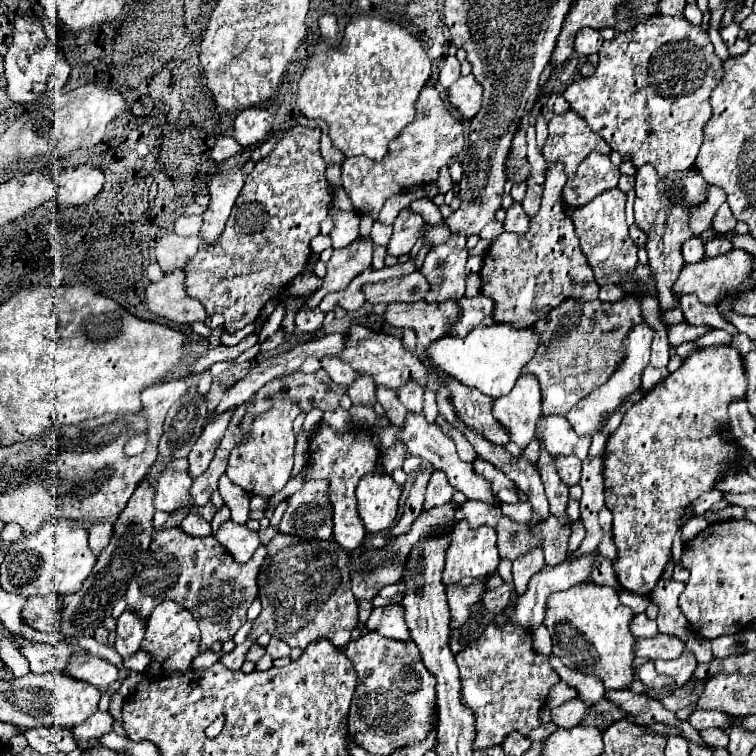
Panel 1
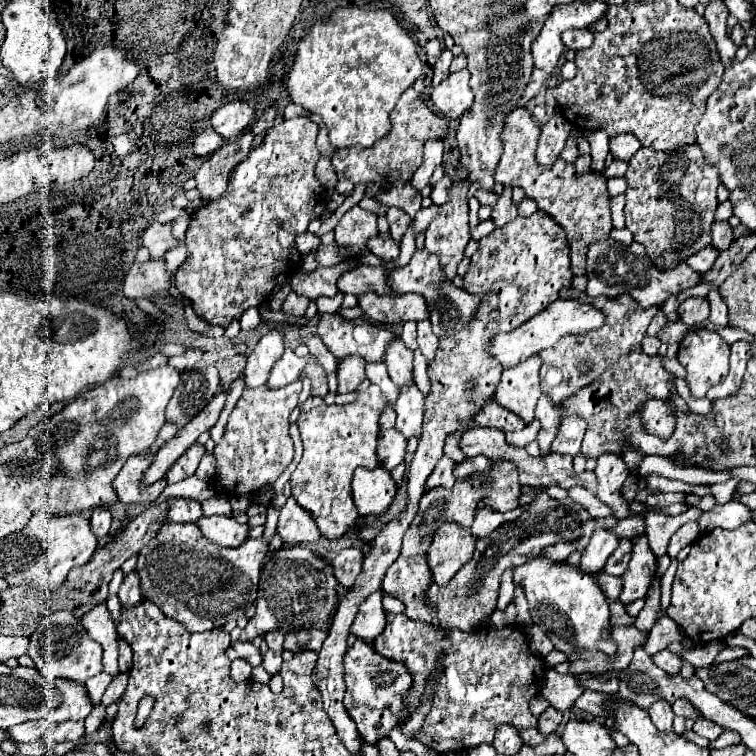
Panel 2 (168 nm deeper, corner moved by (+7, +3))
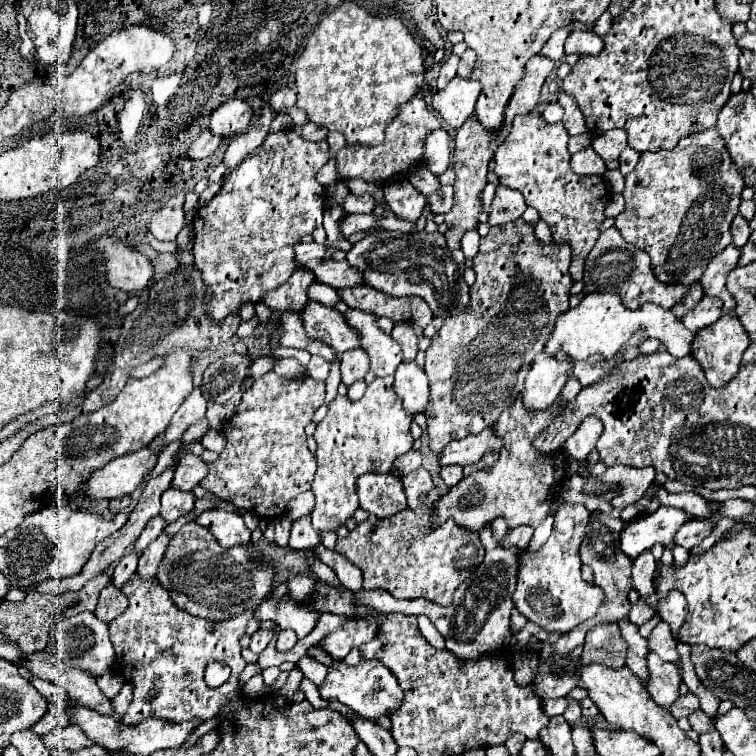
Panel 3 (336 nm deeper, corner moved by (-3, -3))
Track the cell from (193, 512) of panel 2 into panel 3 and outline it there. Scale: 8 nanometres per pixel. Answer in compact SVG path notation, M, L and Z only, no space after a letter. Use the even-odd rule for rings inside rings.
M169 488L163 496L161 496L161 512L159 516L171 524L177 518L189 514L195 510L195 496L193 492L181 492L175 488Z

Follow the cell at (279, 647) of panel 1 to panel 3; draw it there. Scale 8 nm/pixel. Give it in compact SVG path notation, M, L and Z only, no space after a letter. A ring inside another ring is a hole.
M281 630L277 636L277 650L287 652L295 646L295 642L297 642L297 634L293 630Z

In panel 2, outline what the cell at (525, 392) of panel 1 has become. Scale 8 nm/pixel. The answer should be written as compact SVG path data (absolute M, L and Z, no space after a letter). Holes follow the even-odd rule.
M533 356L509 370L503 372L499 388L495 392L495 402L505 406L507 410L515 412L525 420L525 424L533 422L533 412L537 406L537 400L541 396L539 386L539 368L541 358Z

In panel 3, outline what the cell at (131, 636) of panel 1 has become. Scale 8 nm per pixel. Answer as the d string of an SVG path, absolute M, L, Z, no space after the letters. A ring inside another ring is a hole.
M159 536L157 540L153 540L147 550L141 554L139 558L139 564L137 564L137 572L139 572L139 578L145 578L145 580L151 580L155 578L157 574L157 566L163 558L163 552L167 548L167 542L169 542L169 536Z

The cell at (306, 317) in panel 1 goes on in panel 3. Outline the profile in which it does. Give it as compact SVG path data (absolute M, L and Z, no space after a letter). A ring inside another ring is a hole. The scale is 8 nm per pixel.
M297 268L295 274L291 274L291 278L283 286L279 286L279 290L273 290L271 294L267 294L265 304L271 310L295 310L295 312L303 312L303 308L309 302L307 290L309 290L309 286L313 282L315 282L313 272Z

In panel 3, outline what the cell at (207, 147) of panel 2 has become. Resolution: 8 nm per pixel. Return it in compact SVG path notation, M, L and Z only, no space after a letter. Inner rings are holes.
M205 130L205 132L201 132L201 136L189 146L187 156L189 156L189 158L197 158L197 160L209 158L211 154L215 154L215 152L219 150L221 142L223 142L223 138L219 138L219 136L215 136L215 134L211 134L209 130Z

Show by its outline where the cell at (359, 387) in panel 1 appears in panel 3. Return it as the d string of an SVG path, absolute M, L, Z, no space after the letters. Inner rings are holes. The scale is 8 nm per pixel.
M363 348L347 350L347 354L341 354L341 382L345 386L363 380L367 372L369 372L369 358Z

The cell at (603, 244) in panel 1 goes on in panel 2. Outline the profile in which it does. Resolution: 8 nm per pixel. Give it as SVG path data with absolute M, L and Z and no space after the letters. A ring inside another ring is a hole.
M515 108L513 112L509 112L505 116L505 126L503 126L503 132L501 132L503 154L501 154L501 160L499 160L497 170L495 170L495 182L503 184L503 186L519 186L519 188L523 188L525 196L531 198L531 200L535 200L537 206L539 206L539 210L543 210L559 226L563 226L565 234L567 234L569 250L571 250L571 270L573 270L573 274L581 276L581 274L585 274L585 254L587 254L587 248L593 242L607 240L609 234L611 234L611 228L613 228L613 224L611 224L611 212L609 212L611 196L607 192L605 176L599 174L599 172L589 172L589 174L583 174L583 176L575 178L575 164L567 164L561 158L557 158L551 168L541 168L537 164L537 158L535 158L537 136L541 134L539 130L541 130L541 126L531 118L531 114L529 114L527 108Z

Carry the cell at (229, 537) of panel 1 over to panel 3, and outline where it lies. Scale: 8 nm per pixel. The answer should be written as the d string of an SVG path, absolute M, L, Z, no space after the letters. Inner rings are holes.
M205 510L195 518L195 522L205 526L225 548L249 544L251 540L251 532L247 530L243 518L227 510Z

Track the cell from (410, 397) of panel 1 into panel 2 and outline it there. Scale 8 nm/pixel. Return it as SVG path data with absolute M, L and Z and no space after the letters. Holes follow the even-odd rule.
M399 336L385 350L385 362L389 368L389 376L397 386L413 378L413 372L411 372L413 370L413 350L407 348Z

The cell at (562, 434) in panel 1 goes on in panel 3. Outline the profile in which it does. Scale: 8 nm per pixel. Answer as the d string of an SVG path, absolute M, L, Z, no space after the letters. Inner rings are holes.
M585 418L581 426L575 430L575 434L565 440L563 454L569 458L585 460L587 454L595 448L595 442L599 440L601 432L603 432L603 424L597 418Z

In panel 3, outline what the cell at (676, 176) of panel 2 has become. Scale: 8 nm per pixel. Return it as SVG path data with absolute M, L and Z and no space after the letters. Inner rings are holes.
M705 130L703 134L695 134L691 138L681 138L675 150L665 152L643 152L635 170L625 176L623 198L627 208L623 214L615 218L615 228L621 232L625 242L645 250L651 256L655 276L665 284L695 284L707 264L731 244L729 226L739 208L739 194L743 190L743 178L735 166L731 166L731 158L727 158L727 150L723 150L723 140L717 130Z

